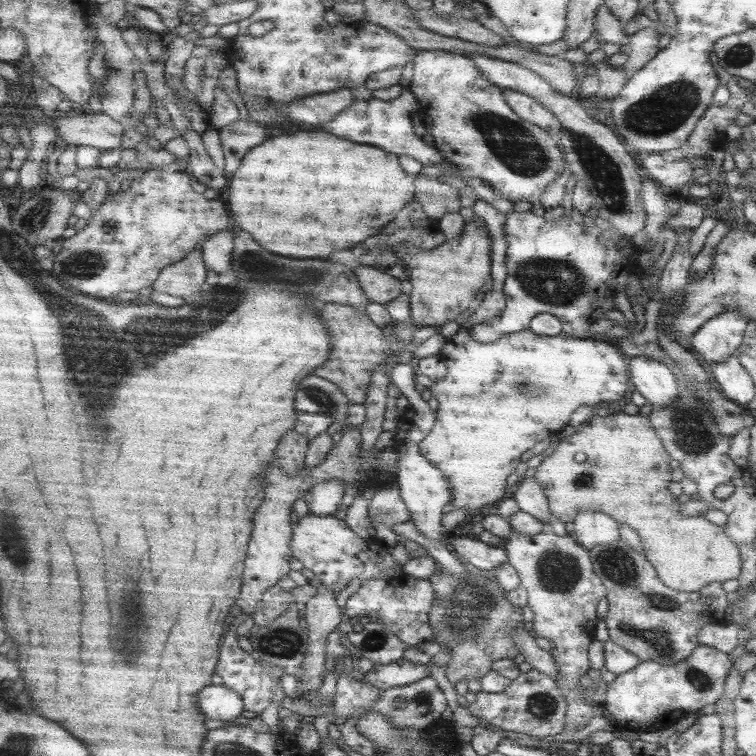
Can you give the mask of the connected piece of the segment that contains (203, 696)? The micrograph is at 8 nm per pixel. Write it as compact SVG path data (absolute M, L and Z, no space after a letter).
M221 684L221 686L207 686L203 688L203 692L199 692L199 708L203 708L203 714L207 718L229 724L231 720L241 716L245 704L243 696Z

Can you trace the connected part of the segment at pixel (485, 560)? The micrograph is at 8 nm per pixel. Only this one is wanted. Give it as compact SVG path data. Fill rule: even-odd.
M457 536L449 542L449 546L451 550L457 552L459 558L465 558L469 564L473 564L479 570L493 572L497 566L509 562L509 556L503 546L493 548L473 536Z

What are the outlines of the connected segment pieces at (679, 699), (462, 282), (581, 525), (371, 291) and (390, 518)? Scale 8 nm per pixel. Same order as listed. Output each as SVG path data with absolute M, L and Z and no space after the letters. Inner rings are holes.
M697 646L681 662L655 662L643 660L631 672L619 674L607 684L603 708L615 722L615 730L645 732L645 730L667 730L679 718L699 712L707 704L715 704L723 694L725 678L733 662L729 654L719 652L711 646Z
M479 216L467 222L461 236L447 240L443 246L427 250L407 240L395 246L395 254L403 262L407 272L411 272L411 280L409 280L413 284L411 314L413 314L413 324L417 328L423 326L441 328L443 324L459 318L459 314L467 310L467 306L473 302L477 294L493 292L491 236L489 230L485 228L483 218Z
M583 512L575 516L571 524L573 524L571 536L575 536L579 546L587 550L619 540L619 522L615 522L615 518L609 518L607 514Z
M359 266L355 272L371 302L391 304L393 300L399 300L405 294L403 290L405 282L397 276L391 276L389 272L381 272L377 268L365 268L365 266Z
M385 490L375 494L367 516L373 516L373 522L385 524L387 528L395 528L413 520L413 514L409 514L399 490Z

